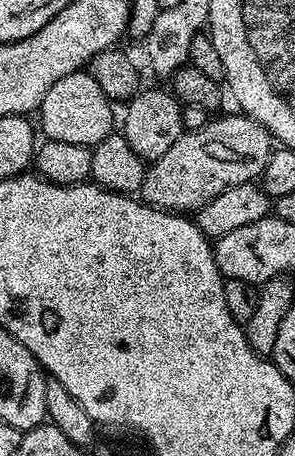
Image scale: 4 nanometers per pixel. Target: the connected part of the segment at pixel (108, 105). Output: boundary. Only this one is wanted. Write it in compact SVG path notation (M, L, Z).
M71 73L66 75L66 79L58 79L58 83L54 83L50 91L46 91L46 99L42 99L38 110L38 129L41 134L45 133L43 136L49 141L91 147L102 143L102 139L106 139L114 131L112 108L113 102L102 93L102 88L89 73Z

